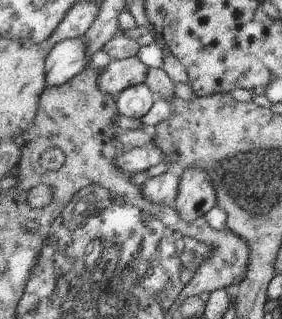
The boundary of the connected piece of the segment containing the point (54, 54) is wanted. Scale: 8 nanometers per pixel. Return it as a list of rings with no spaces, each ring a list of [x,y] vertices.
[[[72,38],[60,42],[51,53],[47,63],[48,87],[64,86],[88,67],[88,42],[82,38]]]

